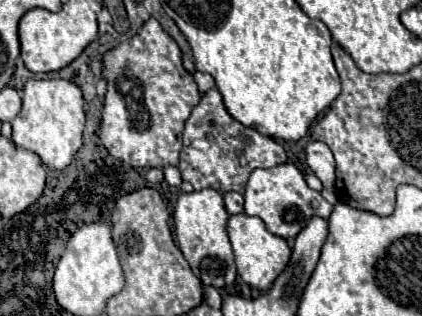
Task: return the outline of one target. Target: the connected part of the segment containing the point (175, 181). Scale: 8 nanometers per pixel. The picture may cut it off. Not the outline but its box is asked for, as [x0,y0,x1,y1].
[163,166,181,186]

